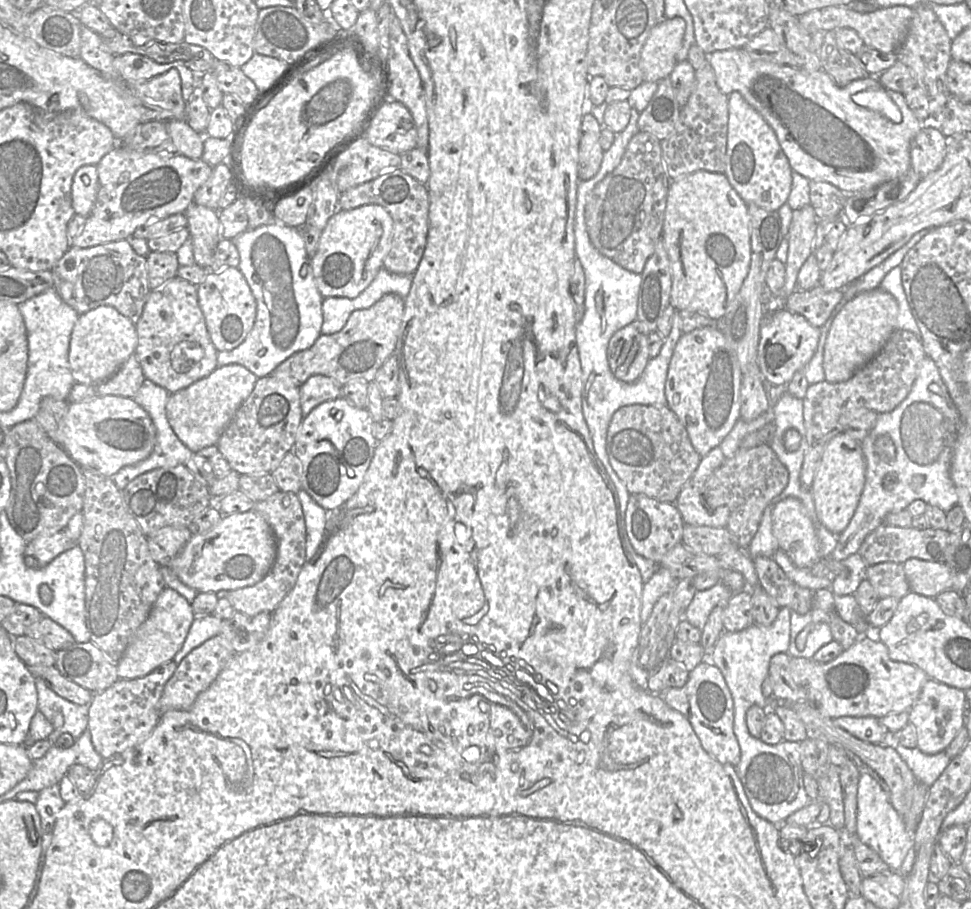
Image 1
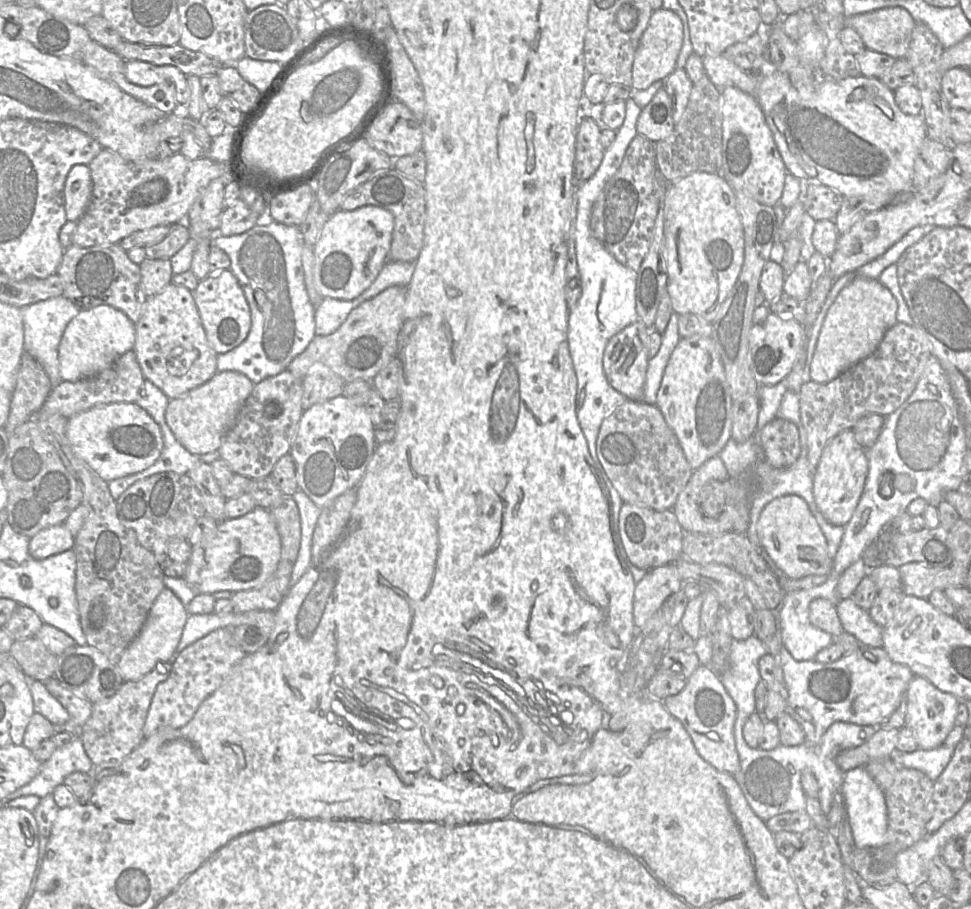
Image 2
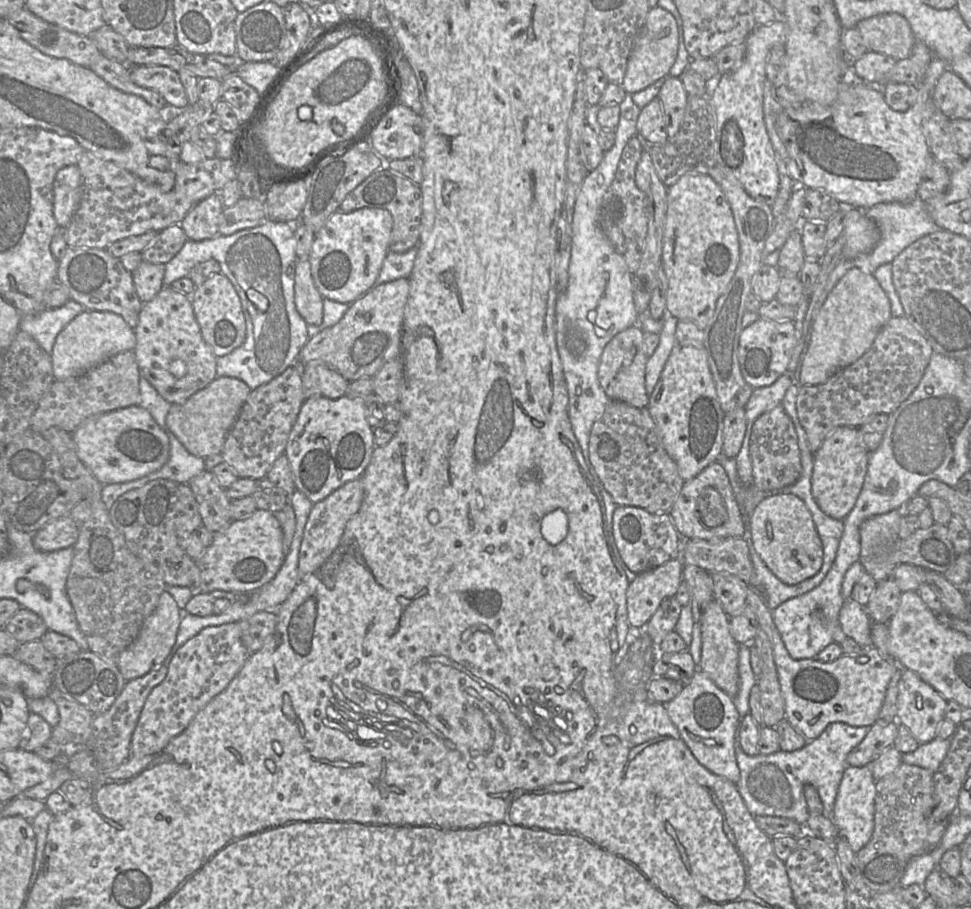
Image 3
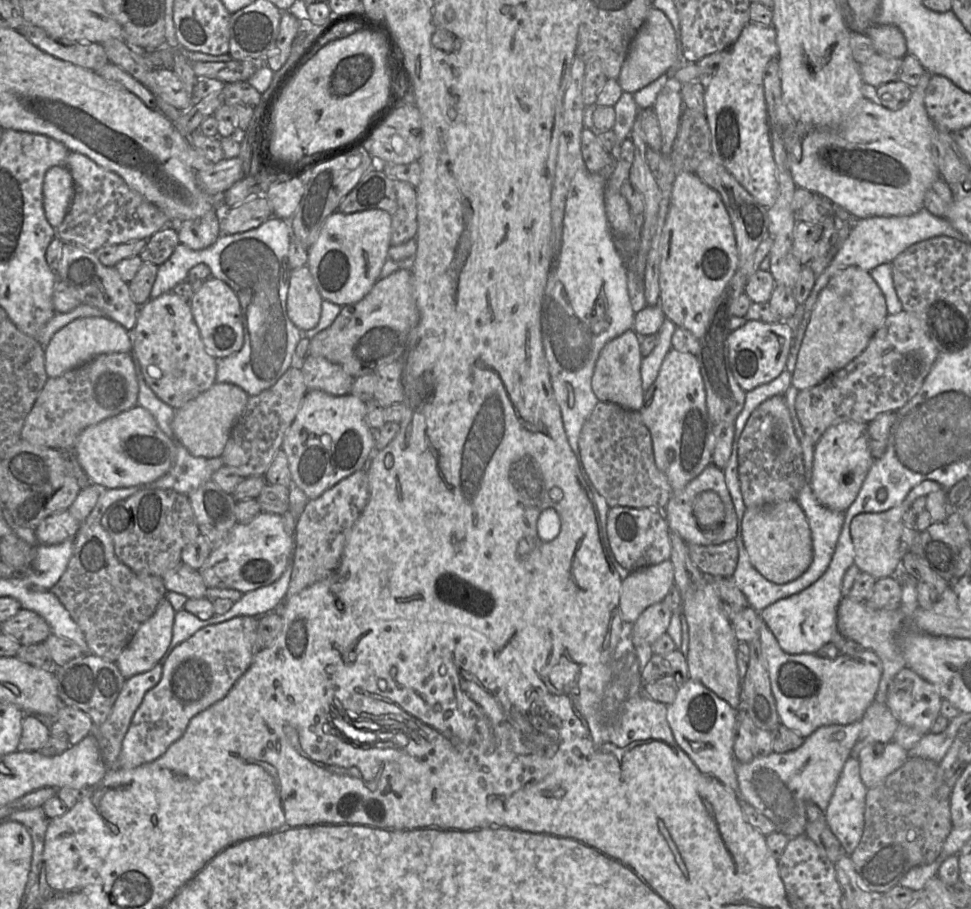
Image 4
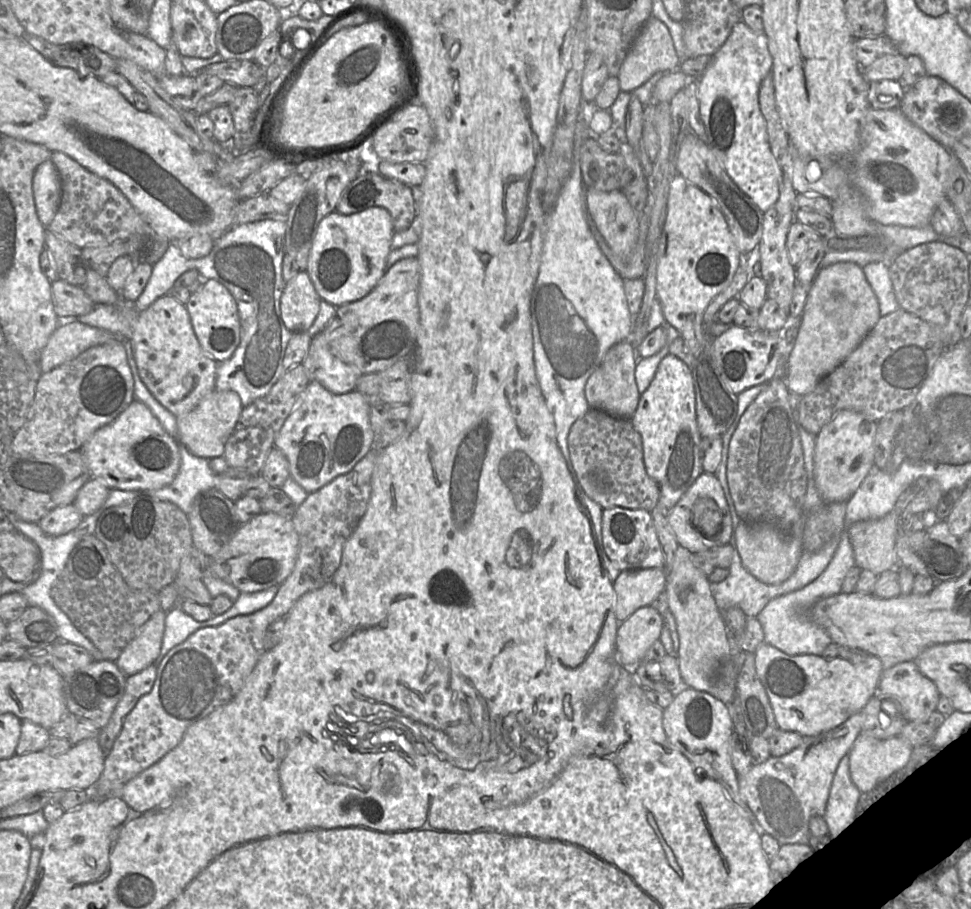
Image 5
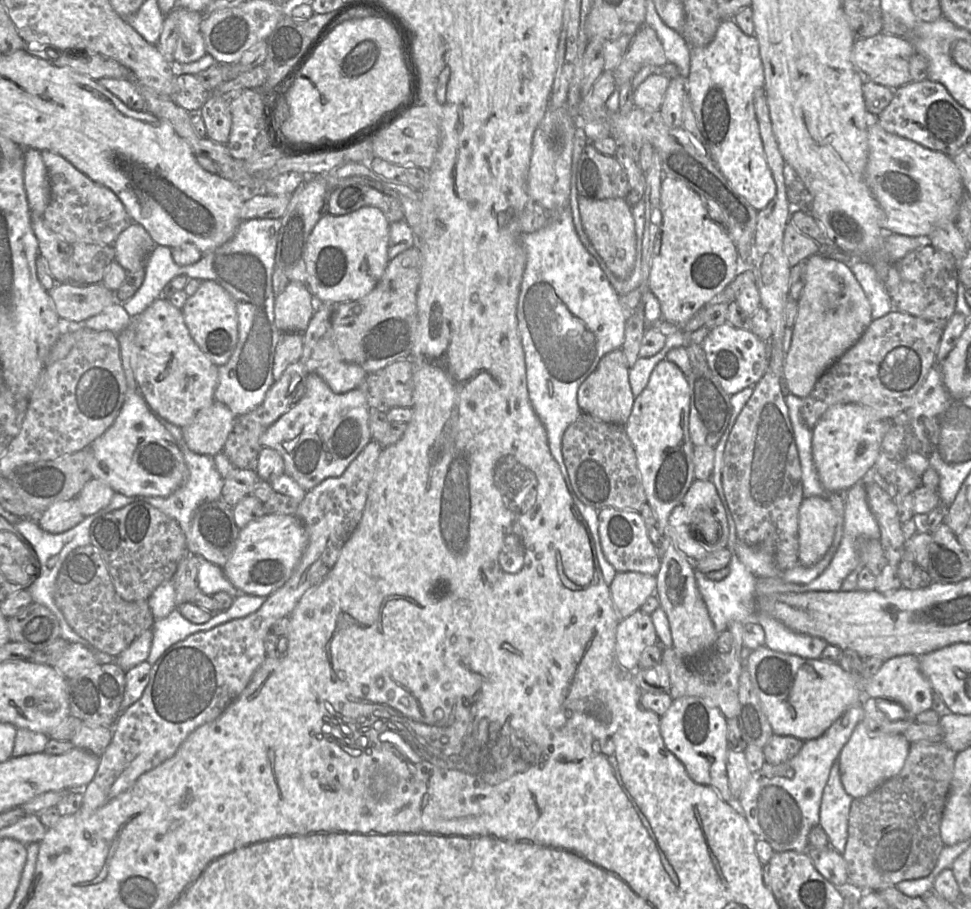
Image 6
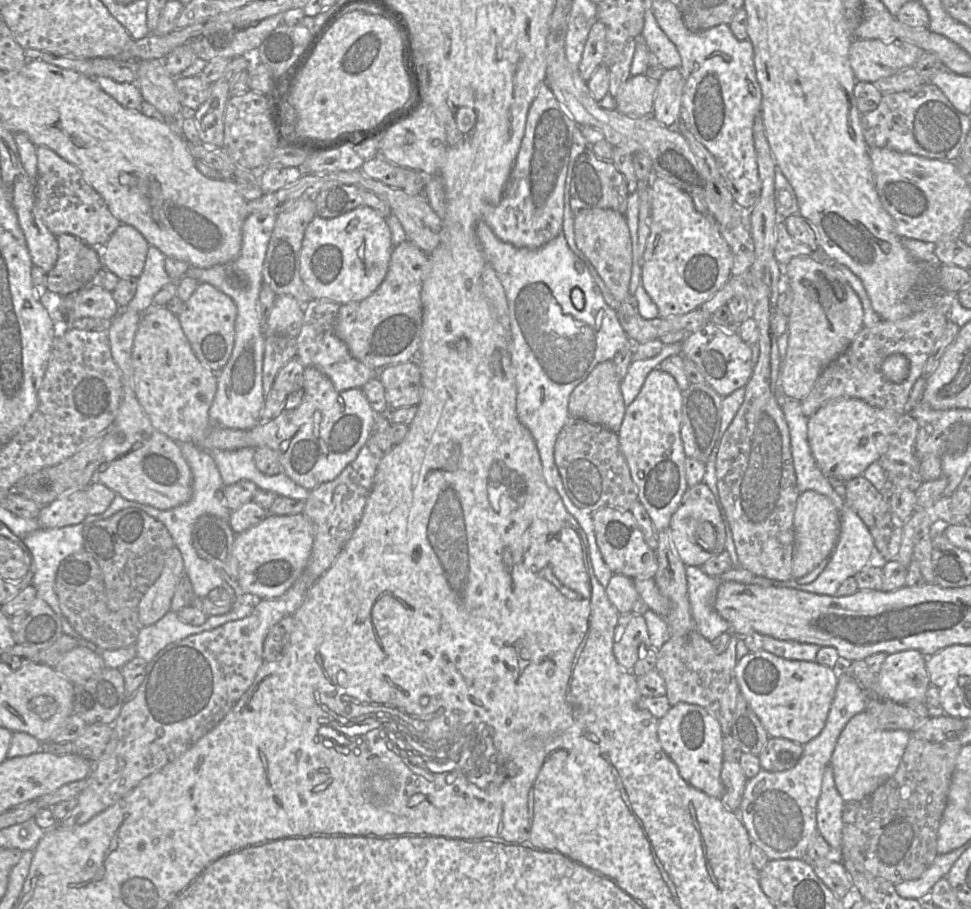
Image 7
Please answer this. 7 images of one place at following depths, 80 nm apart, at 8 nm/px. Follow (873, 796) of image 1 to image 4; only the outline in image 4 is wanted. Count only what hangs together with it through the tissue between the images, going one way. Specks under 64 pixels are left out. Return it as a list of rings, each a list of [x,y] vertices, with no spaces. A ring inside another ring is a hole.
[[[850,755],[824,811],[828,827],[838,839],[844,854],[849,856],[859,844],[863,833],[867,791],[860,778],[859,761]]]

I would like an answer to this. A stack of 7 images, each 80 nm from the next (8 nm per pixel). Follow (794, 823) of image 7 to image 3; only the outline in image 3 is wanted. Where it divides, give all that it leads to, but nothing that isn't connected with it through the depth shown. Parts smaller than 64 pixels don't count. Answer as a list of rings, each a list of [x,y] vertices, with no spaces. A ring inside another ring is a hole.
[[[842,722],[830,723],[821,735],[811,741],[808,741],[802,748],[786,752],[778,750],[770,755],[756,754],[747,755],[739,743],[739,728],[737,726],[735,733],[735,754],[736,761],[740,772],[740,779],[737,789],[748,810],[753,816],[774,816],[794,820],[796,823],[804,826],[810,813],[808,811],[806,799],[804,796],[804,786],[812,785],[816,788],[823,805],[823,815],[831,816],[838,787],[847,767],[846,758],[849,752],[856,747],[867,735],[870,727],[868,726],[850,726]]]

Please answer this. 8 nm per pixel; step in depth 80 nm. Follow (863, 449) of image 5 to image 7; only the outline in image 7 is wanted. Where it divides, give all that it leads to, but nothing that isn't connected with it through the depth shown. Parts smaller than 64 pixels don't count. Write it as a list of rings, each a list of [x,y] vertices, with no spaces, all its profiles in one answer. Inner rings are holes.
[[[841,398],[828,402],[807,419],[808,441],[821,472],[827,477],[843,481],[861,476],[866,468],[885,453],[891,434],[902,414],[873,407],[855,398]]]

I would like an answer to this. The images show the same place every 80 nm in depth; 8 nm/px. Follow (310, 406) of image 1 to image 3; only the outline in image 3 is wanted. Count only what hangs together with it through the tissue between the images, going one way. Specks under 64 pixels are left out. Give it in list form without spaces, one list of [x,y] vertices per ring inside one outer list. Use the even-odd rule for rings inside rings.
[[[311,361],[301,370],[304,400],[313,396],[337,399],[346,395],[349,381],[323,361]]]

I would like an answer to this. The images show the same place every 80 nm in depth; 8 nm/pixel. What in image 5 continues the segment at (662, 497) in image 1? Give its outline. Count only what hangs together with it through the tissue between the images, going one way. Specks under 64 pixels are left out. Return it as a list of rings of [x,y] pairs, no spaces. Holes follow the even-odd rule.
[[[589,409],[571,426],[567,442],[576,480],[584,493],[603,509],[621,507],[651,512],[658,506],[660,489],[646,472],[642,439],[630,419]]]

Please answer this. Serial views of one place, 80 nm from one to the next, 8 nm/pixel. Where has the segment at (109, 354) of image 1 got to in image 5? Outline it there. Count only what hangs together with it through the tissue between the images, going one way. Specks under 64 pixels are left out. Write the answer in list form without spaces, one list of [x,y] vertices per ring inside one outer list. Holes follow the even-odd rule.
[[[78,321],[58,326],[40,354],[42,373],[66,363],[90,347],[117,338],[112,333],[82,324]]]

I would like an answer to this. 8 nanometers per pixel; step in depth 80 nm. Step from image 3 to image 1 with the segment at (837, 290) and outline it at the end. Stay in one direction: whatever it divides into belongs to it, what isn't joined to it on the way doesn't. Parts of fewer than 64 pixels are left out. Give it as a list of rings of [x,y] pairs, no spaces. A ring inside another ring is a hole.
[[[881,287],[859,293],[845,303],[836,313],[825,341],[823,354],[825,381],[845,382],[869,363],[896,329],[897,315],[896,299]]]

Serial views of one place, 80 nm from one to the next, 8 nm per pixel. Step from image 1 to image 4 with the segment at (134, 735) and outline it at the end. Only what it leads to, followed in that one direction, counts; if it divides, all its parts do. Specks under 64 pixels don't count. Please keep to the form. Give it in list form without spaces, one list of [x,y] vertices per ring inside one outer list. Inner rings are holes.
[[[158,663],[153,669],[127,679],[106,721],[94,727],[92,735],[98,742],[107,773],[117,768],[122,742],[132,718],[145,694],[161,680],[162,672],[163,665]]]

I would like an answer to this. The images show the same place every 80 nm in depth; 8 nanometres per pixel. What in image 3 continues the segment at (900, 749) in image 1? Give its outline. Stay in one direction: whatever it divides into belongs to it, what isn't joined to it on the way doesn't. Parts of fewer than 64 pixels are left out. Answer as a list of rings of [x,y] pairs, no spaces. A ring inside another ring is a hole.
[[[937,736],[930,742],[920,744],[915,751],[903,753],[902,763],[919,766],[935,773],[946,757],[951,741],[951,738],[943,739]]]

